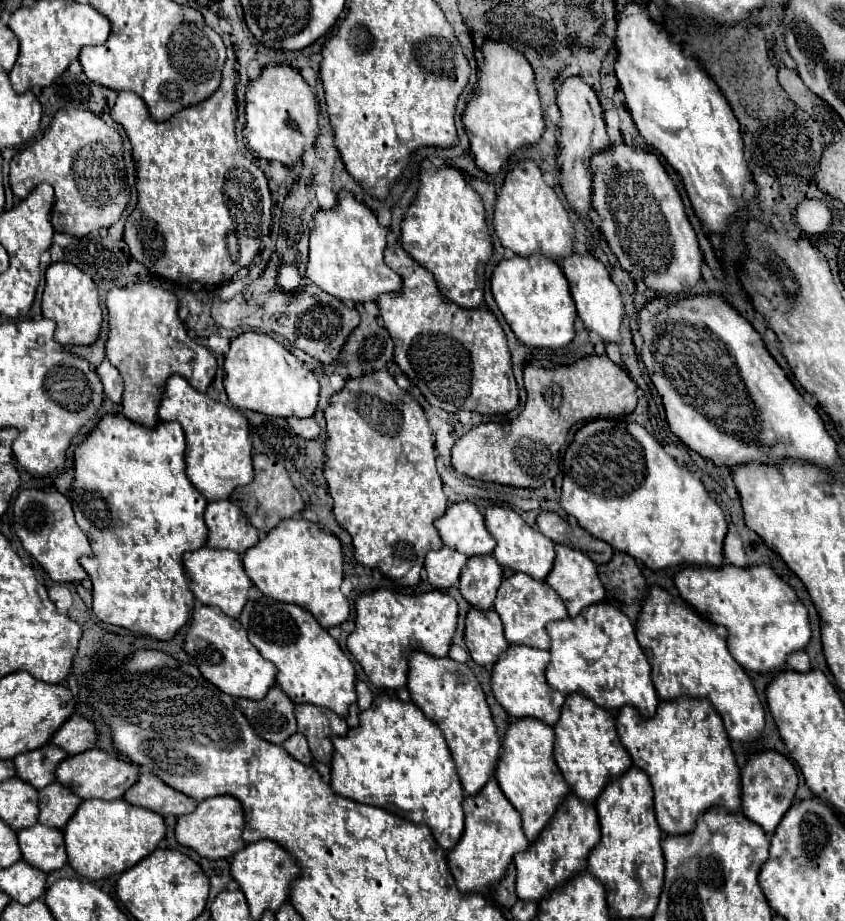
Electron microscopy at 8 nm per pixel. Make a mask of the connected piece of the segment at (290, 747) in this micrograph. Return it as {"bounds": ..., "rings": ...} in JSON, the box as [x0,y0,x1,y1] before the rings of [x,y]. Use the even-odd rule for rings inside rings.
{"bounds":[282,732,312,764],"rings":[[[296,732],[294,736],[290,736],[290,740],[286,740],[284,744],[282,744],[282,748],[294,758],[294,760],[298,760],[298,762],[302,762],[302,764],[312,764],[312,756],[310,756],[310,750],[308,750],[308,742],[306,742],[306,738],[300,734],[300,732]]]}

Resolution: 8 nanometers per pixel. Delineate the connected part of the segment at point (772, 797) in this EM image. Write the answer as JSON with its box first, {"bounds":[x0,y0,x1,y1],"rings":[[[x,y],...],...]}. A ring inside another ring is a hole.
{"bounds":[742,750,798,834],"rings":[[[776,750],[754,754],[742,766],[742,814],[752,822],[760,824],[766,834],[772,834],[790,808],[798,788],[798,772],[794,764]]]}

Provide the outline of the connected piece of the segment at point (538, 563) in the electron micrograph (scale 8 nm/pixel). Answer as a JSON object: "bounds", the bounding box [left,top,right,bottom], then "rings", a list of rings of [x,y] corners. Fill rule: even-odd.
{"bounds":[484,506,556,580],"rings":[[[490,506],[484,512],[484,518],[486,518],[488,532],[496,538],[496,548],[492,554],[504,568],[510,568],[514,572],[526,572],[534,580],[544,580],[548,576],[554,564],[554,556],[556,556],[554,542],[550,538],[546,538],[542,532],[528,526],[516,510],[506,508],[506,506]]]}

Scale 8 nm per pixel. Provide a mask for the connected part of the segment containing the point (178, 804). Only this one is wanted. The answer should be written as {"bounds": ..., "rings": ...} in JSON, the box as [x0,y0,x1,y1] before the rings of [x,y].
{"bounds":[124,772,198,816],"rings":[[[152,772],[140,774],[140,780],[126,792],[124,800],[134,806],[154,810],[162,816],[170,816],[170,814],[182,816],[182,814],[192,812],[198,806],[198,802],[194,802],[186,794],[170,788]]]}

